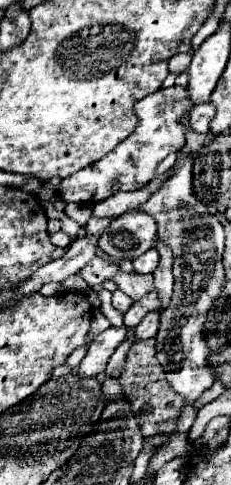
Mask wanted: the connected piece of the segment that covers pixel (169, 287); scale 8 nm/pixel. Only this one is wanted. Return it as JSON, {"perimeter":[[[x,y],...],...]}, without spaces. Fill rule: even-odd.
{"perimeter":[[[157,242],[155,248],[159,250],[161,254],[161,262],[157,266],[157,270],[153,272],[155,276],[155,290],[159,294],[159,302],[161,302],[161,310],[165,310],[169,306],[169,300],[173,296],[173,274],[171,274],[171,266],[173,266],[173,260],[171,260],[171,252],[165,244]]]}

